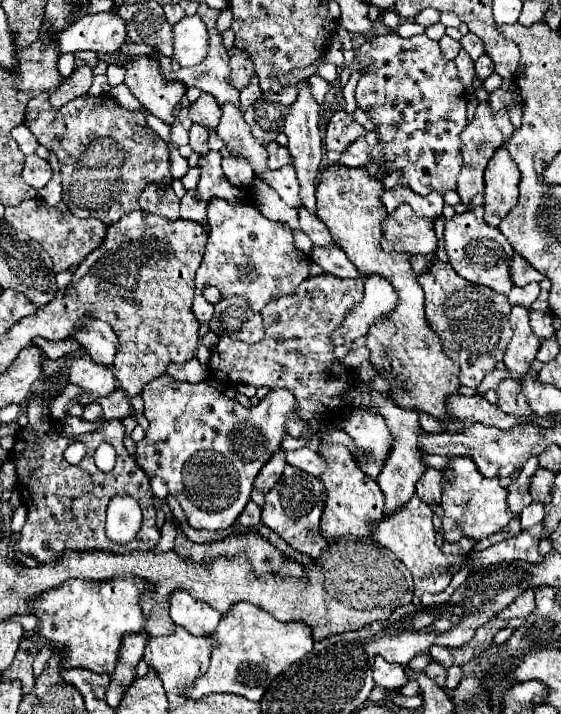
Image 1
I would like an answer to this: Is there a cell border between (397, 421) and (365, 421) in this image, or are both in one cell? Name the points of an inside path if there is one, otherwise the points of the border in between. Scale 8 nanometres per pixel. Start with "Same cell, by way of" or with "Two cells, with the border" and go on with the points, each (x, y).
Two cells, with the border (374, 410), (384, 417), (394, 437), (392, 451), (382, 468), (382, 473), (376, 480)

